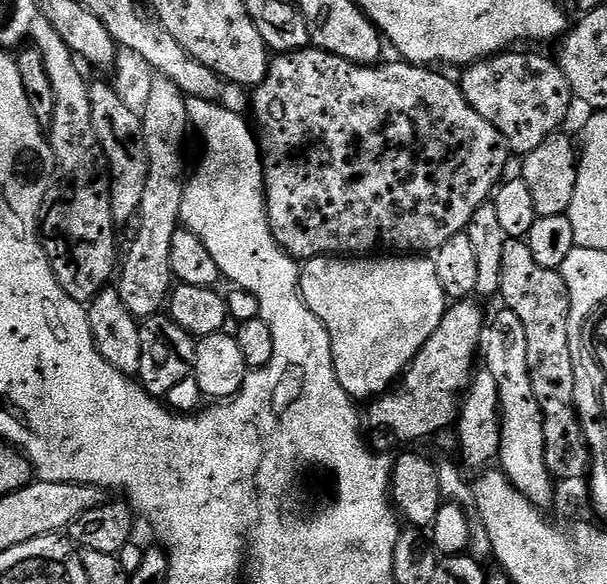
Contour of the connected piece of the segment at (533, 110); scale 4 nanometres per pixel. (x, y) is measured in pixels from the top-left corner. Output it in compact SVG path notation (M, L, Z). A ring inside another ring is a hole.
M505 51L474 62L463 70L464 78L459 78L458 84L470 107L474 107L474 111L478 111L482 119L489 121L503 135L509 150L513 154L523 155L534 151L534 147L541 145L542 139L546 139L563 126L560 124L567 119L568 112L571 111L572 105L574 106L574 98L566 75L553 58L551 61L540 53L516 52L520 51Z

